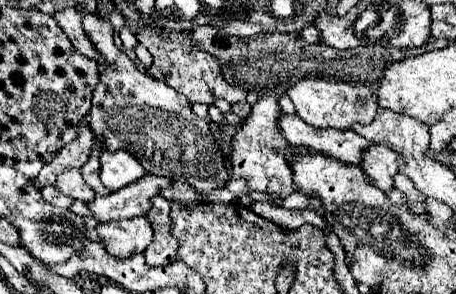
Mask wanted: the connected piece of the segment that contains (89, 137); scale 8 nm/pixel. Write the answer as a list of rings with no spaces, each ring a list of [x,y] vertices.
[[[87,119],[79,121],[77,137],[55,153],[55,157],[33,179],[35,185],[39,185],[39,189],[43,189],[47,185],[53,185],[63,171],[81,169],[85,165],[85,161],[89,159],[89,153],[91,153],[91,147],[93,147],[93,139],[95,137],[93,137],[93,131],[91,131]]]

